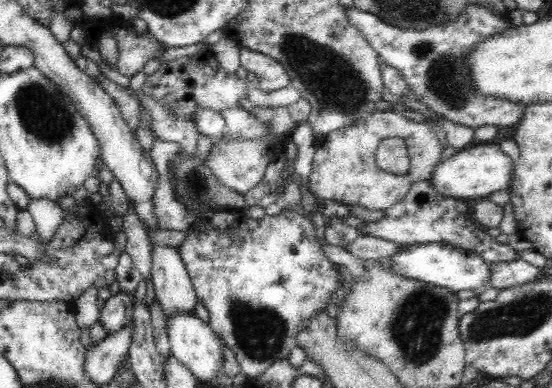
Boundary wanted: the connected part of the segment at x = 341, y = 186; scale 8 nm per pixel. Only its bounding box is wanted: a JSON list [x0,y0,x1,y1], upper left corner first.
[309,111,445,209]

